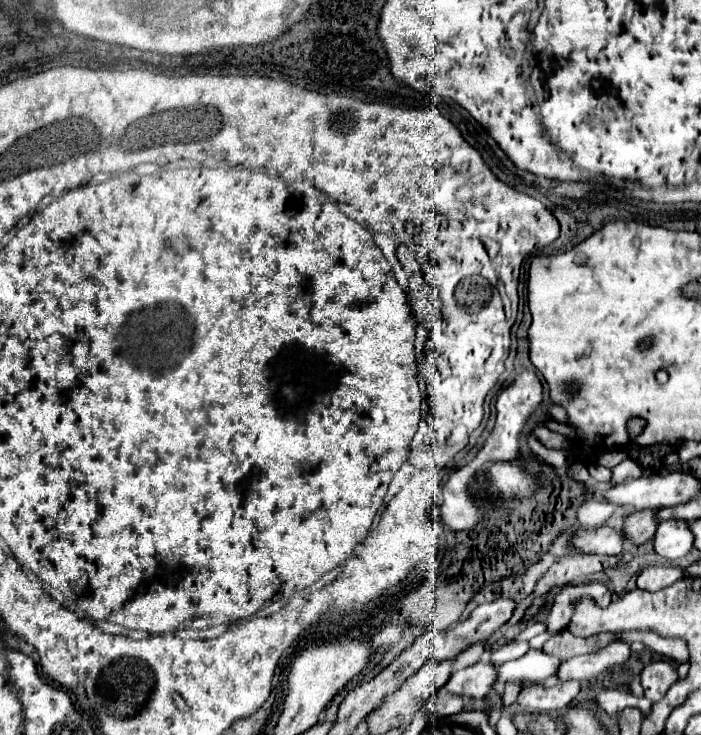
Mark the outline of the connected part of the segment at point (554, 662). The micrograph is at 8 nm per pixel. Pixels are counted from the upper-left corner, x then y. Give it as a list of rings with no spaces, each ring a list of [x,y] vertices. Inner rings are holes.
[[[528,650],[522,658],[506,662],[498,668],[498,684],[494,686],[494,690],[498,694],[504,692],[504,684],[508,680],[520,678],[520,680],[544,680],[548,676],[554,676],[556,670],[560,668],[564,660],[552,654],[546,654],[542,650]]]

